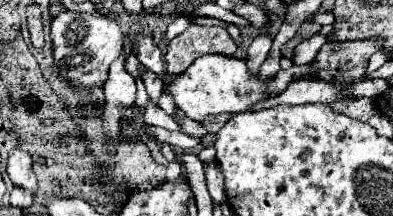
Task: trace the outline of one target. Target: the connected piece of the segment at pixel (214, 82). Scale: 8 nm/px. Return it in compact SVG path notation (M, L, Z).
M201 55L183 75L171 79L167 91L173 93L175 105L179 105L187 117L195 121L207 121L209 117L217 117L223 113L249 111L253 105L283 93L295 77L299 79L297 65L293 65L289 71L281 69L277 75L263 81L259 73L251 73L247 69L245 59L227 57L227 55Z

